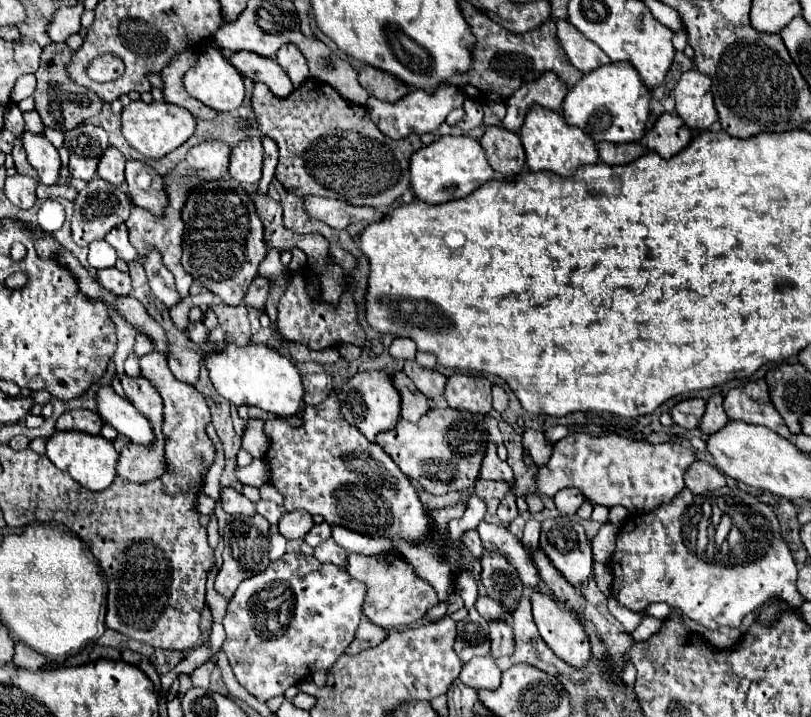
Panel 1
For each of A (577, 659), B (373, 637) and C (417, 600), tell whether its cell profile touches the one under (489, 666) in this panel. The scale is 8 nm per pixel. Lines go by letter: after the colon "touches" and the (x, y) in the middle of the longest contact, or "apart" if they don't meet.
A: apart
B: apart
C: apart

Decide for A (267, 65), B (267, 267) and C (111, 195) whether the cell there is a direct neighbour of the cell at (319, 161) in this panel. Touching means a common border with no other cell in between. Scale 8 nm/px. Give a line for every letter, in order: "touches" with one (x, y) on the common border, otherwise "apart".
A: touches (273, 91)
B: apart
C: apart

